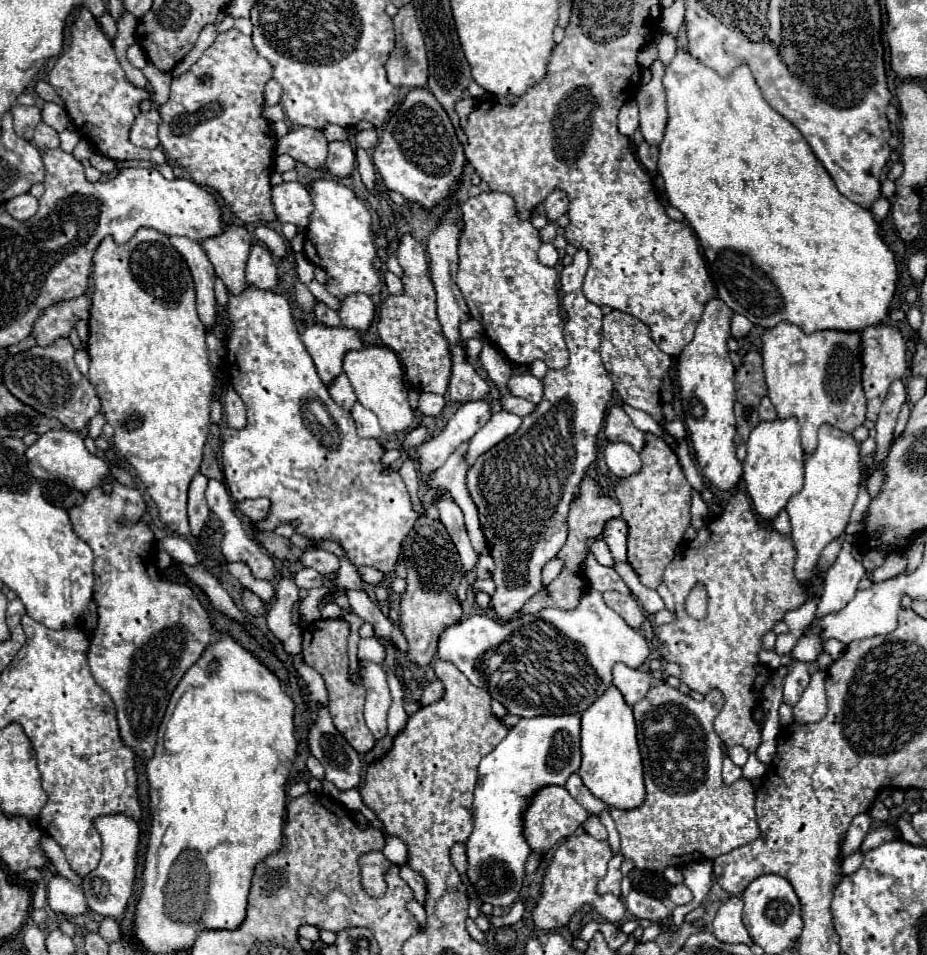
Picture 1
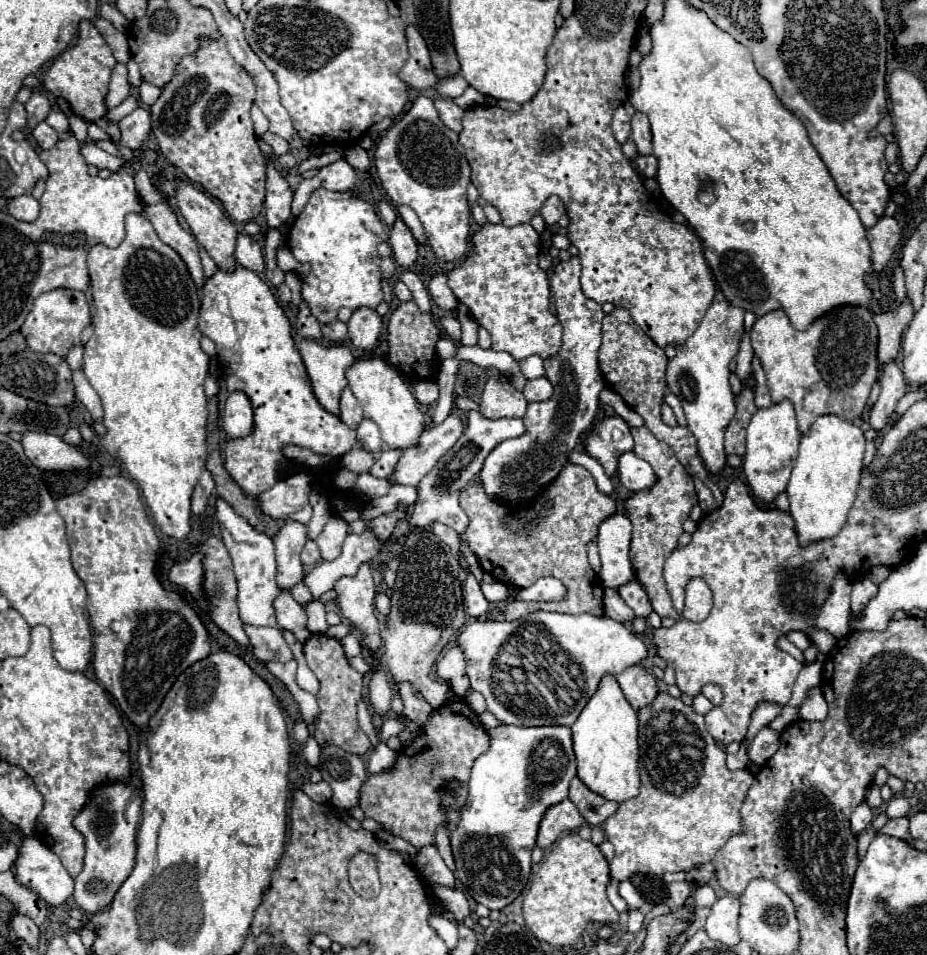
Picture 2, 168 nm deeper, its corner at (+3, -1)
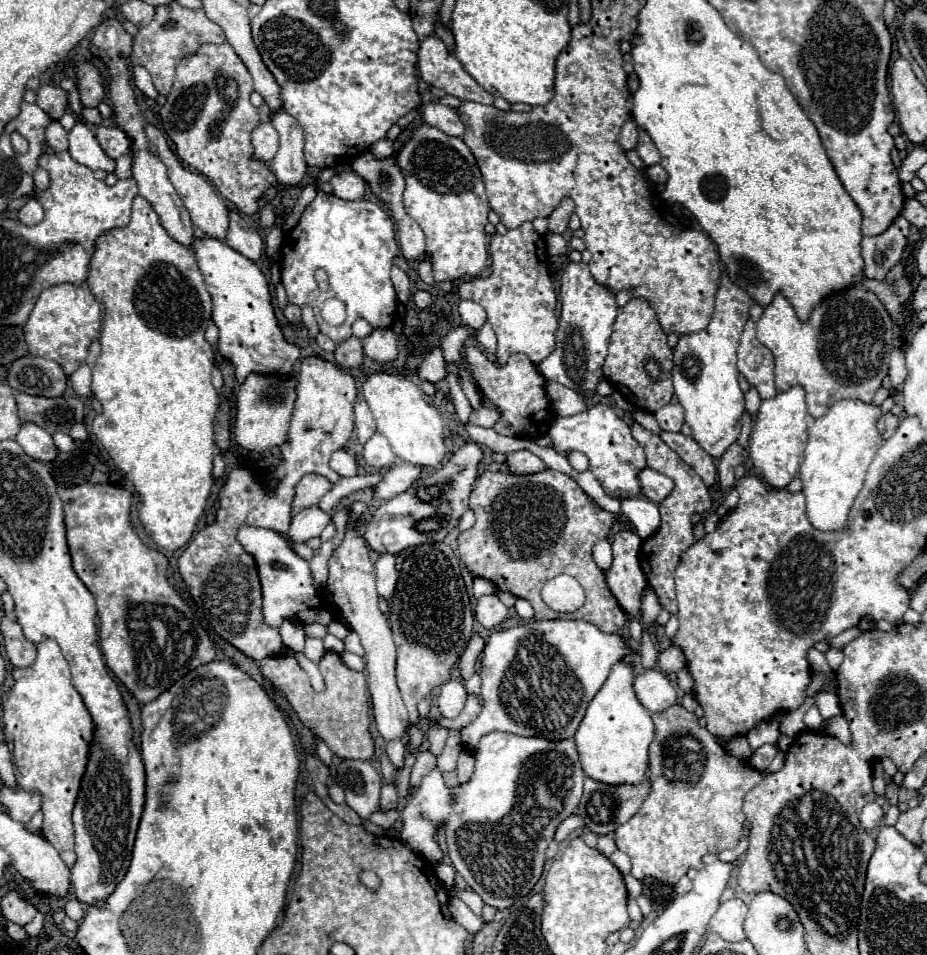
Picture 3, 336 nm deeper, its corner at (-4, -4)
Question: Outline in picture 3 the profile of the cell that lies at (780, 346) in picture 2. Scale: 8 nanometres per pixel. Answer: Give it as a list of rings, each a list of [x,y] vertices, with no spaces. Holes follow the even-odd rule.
[[[859,286],[827,296],[811,312],[809,322],[801,322],[785,296],[777,294],[757,322],[757,340],[775,356],[777,390],[801,386],[807,394],[807,412],[821,418],[837,400],[873,400],[889,370],[891,320],[879,298]]]

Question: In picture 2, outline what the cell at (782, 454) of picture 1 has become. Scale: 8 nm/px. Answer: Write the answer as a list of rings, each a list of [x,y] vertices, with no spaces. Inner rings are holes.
[[[790,401],[774,403],[766,409],[758,409],[746,429],[746,453],[744,453],[744,473],[750,489],[764,503],[772,503],[788,485],[794,461],[798,457],[800,431],[796,425],[796,413]]]

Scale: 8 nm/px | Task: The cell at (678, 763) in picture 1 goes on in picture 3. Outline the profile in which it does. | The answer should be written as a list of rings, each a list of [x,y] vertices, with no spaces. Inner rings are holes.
[[[673,704],[671,708],[651,714],[655,724],[655,736],[649,746],[649,782],[651,790],[639,808],[639,812],[625,824],[615,830],[615,842],[621,852],[631,858],[631,874],[637,880],[657,878],[667,884],[677,884],[689,868],[703,870],[703,856],[719,854],[721,850],[731,850],[743,838],[743,798],[745,794],[763,780],[761,772],[753,766],[747,766],[743,760],[729,756],[717,738],[703,726],[693,712],[687,712],[683,706]]]

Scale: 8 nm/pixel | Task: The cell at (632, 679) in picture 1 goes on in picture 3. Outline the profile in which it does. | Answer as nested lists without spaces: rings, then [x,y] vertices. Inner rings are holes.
[[[645,670],[643,674],[635,676],[633,688],[635,688],[637,700],[649,712],[663,712],[665,708],[677,702],[675,688],[667,680],[667,676],[659,670]]]

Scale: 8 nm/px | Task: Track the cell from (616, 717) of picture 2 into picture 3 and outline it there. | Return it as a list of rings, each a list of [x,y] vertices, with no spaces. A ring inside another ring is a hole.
[[[619,662],[591,700],[575,734],[581,768],[589,778],[603,784],[641,784],[647,778],[647,750],[651,740],[653,720],[633,692],[633,668]]]

